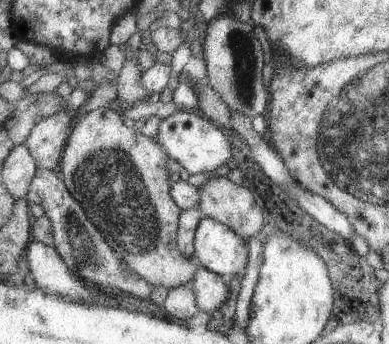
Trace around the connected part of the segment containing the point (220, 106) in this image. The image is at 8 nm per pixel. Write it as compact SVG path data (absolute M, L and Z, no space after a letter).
M180 71L178 80L186 83L199 98L200 112L220 127L232 129L232 110L222 96L211 86L207 76L194 80L186 71Z

